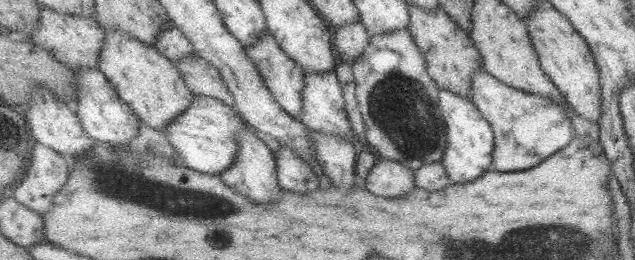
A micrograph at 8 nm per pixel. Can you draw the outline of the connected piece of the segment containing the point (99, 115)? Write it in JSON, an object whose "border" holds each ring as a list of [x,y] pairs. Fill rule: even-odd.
{"border":[[[77,68],[78,77],[81,83],[80,100],[77,100],[74,107],[82,118],[82,122],[88,133],[103,144],[111,146],[132,146],[140,134],[142,122],[136,110],[121,98],[112,79],[100,68]]]}

